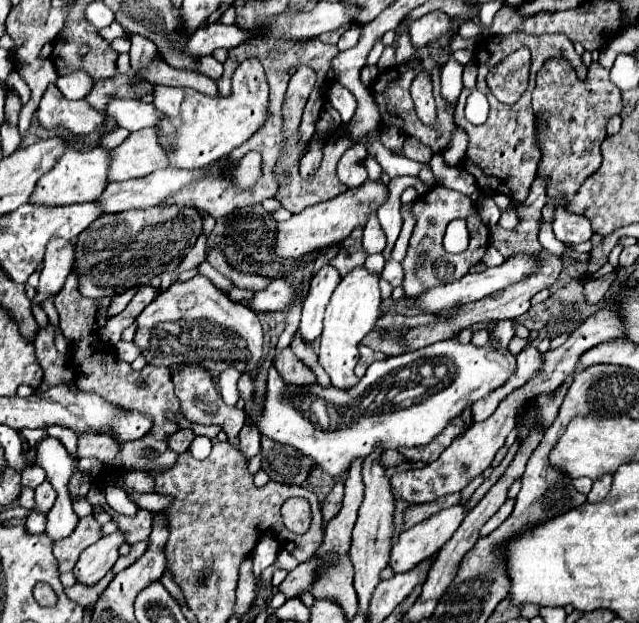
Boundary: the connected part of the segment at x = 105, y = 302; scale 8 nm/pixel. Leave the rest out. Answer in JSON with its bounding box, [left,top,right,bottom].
[56,272,182,488]

